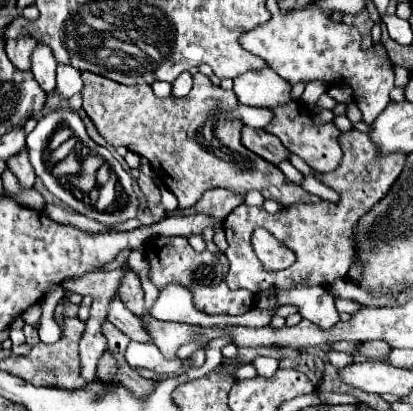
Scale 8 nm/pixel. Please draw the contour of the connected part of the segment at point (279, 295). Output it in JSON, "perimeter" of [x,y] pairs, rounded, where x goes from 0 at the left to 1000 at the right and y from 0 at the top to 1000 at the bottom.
{"perimeter":[[[734,696],[714,706],[651,706],[622,725],[627,749],[661,749],[666,740],[709,740],[724,749],[729,769],[753,779],[782,803],[801,803],[821,783],[821,759],[811,754],[811,725],[792,715],[782,696]]]}

